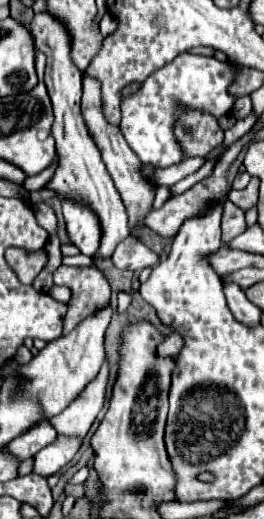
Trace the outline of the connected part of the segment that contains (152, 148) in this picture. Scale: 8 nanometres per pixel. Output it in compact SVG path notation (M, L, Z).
M179 54L173 62L159 68L151 74L141 90L121 102L121 132L131 146L131 150L141 158L141 162L155 164L159 168L167 168L179 164L183 160L181 148L173 138L173 122L181 114L183 106L199 108L215 118L229 114L233 110L235 98L229 96L227 86L233 82L233 68L213 56L197 56L197 54Z

